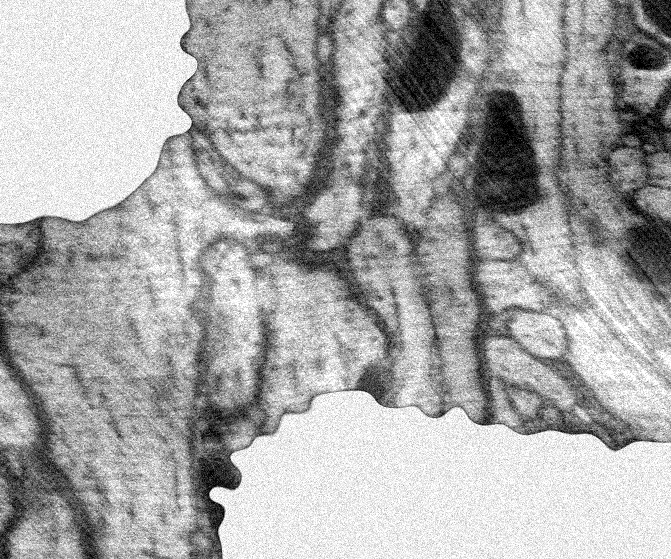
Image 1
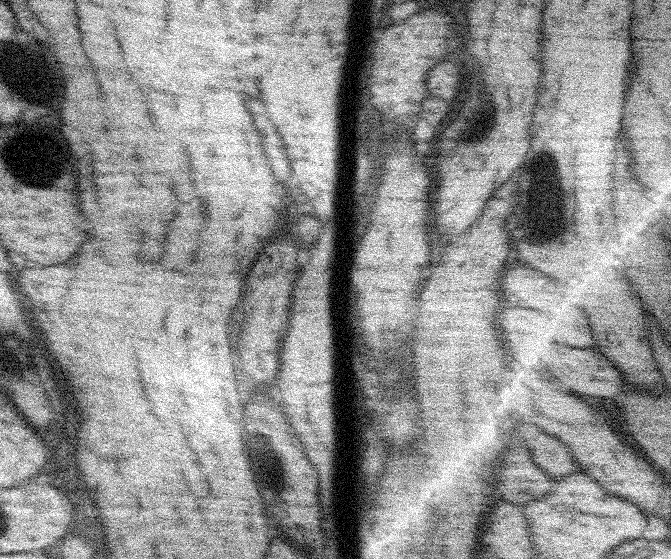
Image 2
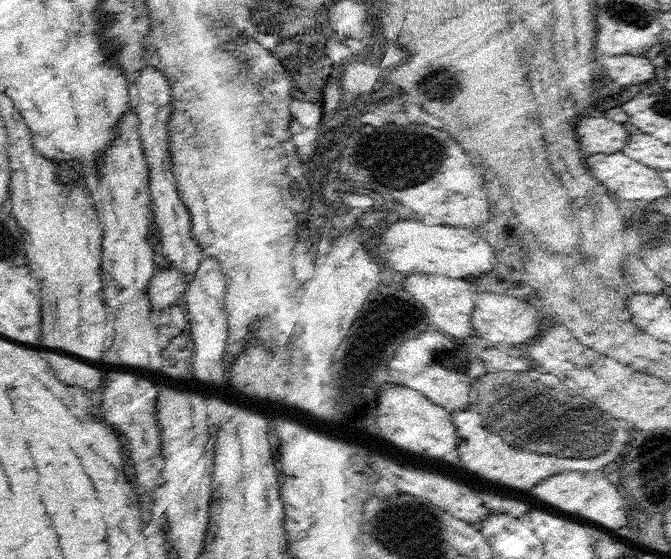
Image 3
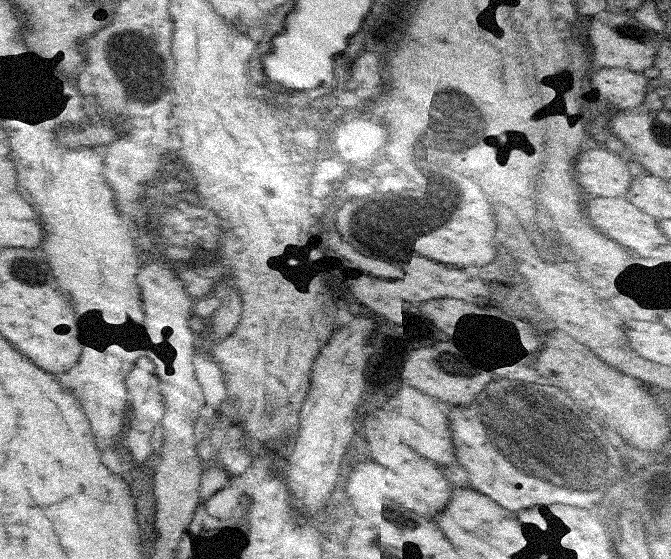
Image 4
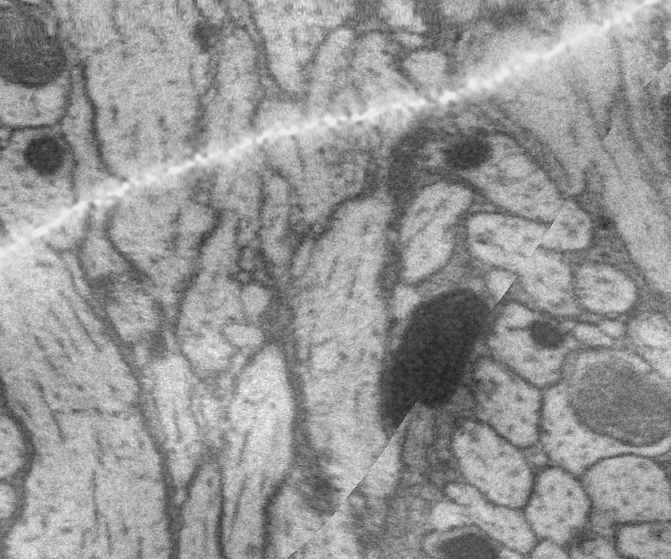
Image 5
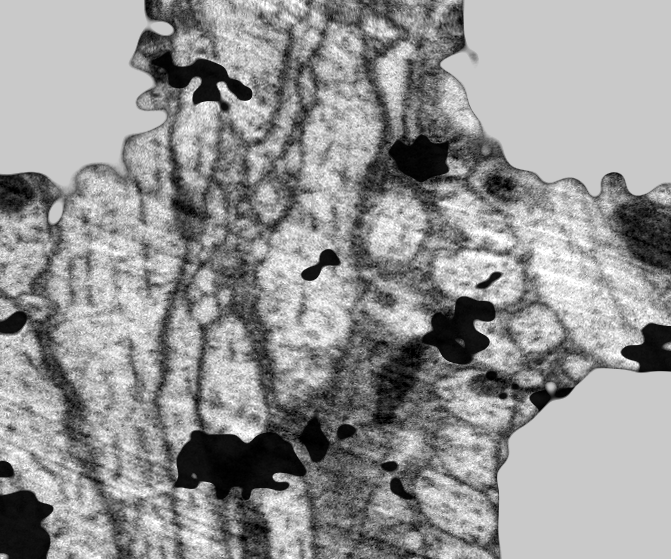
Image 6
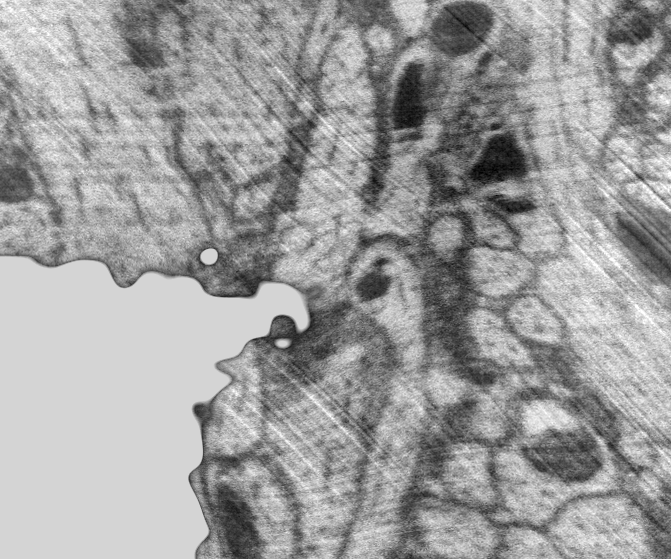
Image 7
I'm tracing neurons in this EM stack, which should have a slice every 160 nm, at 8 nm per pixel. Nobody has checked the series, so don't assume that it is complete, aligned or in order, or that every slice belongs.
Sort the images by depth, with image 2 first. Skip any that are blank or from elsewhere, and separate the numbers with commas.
2, 1, 7, 6, 5, 3, 4

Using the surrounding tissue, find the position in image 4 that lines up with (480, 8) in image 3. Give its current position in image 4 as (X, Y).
(487, 42)

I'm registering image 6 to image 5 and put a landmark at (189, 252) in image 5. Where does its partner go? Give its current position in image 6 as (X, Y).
(144, 291)

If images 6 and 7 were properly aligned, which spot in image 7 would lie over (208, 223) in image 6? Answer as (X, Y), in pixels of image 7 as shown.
(209, 231)

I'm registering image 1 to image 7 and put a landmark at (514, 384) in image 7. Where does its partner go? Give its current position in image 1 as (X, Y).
(516, 388)

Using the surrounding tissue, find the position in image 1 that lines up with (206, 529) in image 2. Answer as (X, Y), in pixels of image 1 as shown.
(151, 511)

